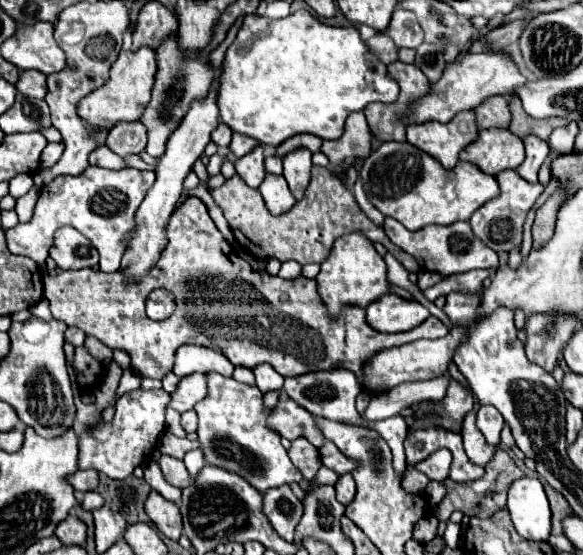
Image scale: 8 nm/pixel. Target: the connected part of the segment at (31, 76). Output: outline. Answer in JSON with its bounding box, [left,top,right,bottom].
[16,70,46,98]

